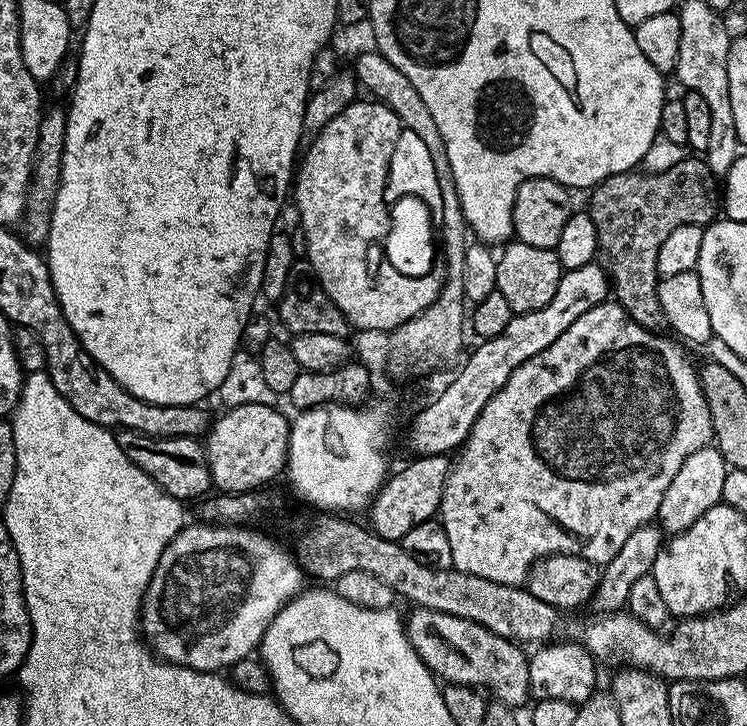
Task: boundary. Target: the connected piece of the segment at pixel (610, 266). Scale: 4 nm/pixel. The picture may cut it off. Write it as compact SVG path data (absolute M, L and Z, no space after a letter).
M688 154L684 160L661 173L633 170L614 174L591 189L589 196L592 197L586 204L586 210L590 218L594 218L594 226L598 230L598 256L604 271L608 273L610 292L615 303L621 304L629 318L638 322L638 326L648 328L651 332L663 333L666 321L658 302L658 286L662 279L658 270L658 250L662 250L662 242L666 242L666 238L670 238L670 233L678 230L678 226L707 226L721 215L722 188L718 177L710 170L707 159Z

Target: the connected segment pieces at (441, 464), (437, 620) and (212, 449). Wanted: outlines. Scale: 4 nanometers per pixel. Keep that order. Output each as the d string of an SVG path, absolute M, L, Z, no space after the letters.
M416 456L401 472L393 471L376 492L367 509L367 523L373 532L387 540L400 541L418 522L433 519L439 513L442 494L446 486L450 460L443 456Z
M418 607L411 611L406 616L410 646L414 646L418 658L422 658L425 666L441 681L468 684L471 688L483 690L493 701L513 710L529 703L532 691L528 669L530 656L521 645L486 630L486 626L478 622L458 618L454 614Z
M271 404L238 406L221 411L221 416L211 421L206 433L206 459L212 483L220 492L254 492L285 471L290 420L278 409Z

